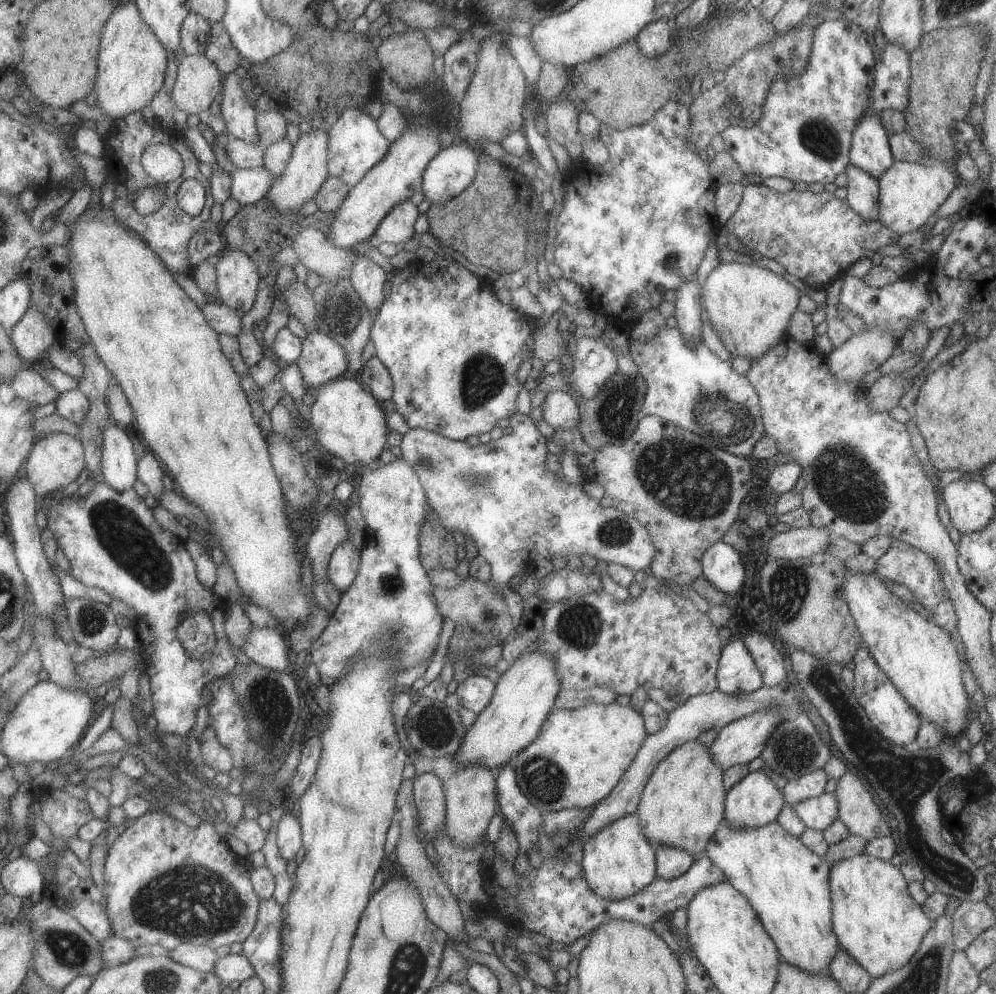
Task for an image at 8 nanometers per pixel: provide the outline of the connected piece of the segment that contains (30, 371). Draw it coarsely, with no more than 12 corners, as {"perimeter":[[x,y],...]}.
{"perimeter":[[38,371],[16,372],[9,386],[34,405],[55,403],[54,390]]}

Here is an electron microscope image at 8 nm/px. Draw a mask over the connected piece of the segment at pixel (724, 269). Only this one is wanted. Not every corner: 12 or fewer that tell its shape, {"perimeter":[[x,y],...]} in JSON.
{"perimeter":[[722,263],[701,290],[733,359],[784,342],[803,292],[755,264]]}

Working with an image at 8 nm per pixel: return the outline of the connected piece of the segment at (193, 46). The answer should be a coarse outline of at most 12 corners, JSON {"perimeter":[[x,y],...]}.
{"perimeter":[[191,12],[180,29],[186,55],[205,54],[211,22]]}

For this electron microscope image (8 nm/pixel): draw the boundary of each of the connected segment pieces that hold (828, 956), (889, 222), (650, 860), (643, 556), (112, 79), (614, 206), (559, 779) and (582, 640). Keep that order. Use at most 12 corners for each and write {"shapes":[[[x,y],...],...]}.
{"shapes":[[[777,820],[705,855],[782,960],[832,977],[829,863]],[[894,161],[882,224],[918,230],[956,188],[953,166]],[[636,814],[586,840],[594,894],[624,900],[657,877]],[[530,415],[399,445],[434,514],[511,584],[538,558],[635,573],[647,528],[546,468]],[[136,4],[106,22],[96,106],[119,125],[165,83],[166,50]],[[687,102],[601,124],[554,260],[600,324],[697,280],[722,224]],[[630,704],[553,710],[516,756],[542,814],[589,809],[648,735]],[[682,594],[553,603],[562,689],[718,689],[719,628]]]}

